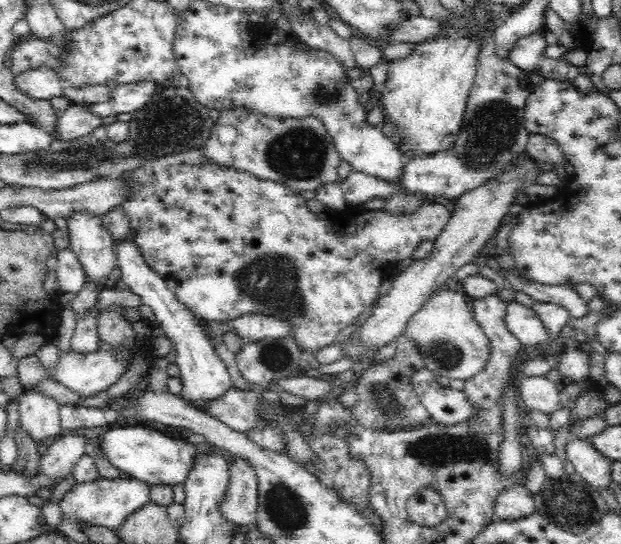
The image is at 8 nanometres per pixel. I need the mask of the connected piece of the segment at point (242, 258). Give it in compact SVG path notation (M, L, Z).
M192 149L177 155L163 156L162 159L156 159L152 163L144 163L135 171L122 174L133 180L137 188L131 199L122 204L122 209L126 210L128 219L130 219L129 228L134 233L134 243L142 251L145 263L150 266L166 282L168 289L176 295L176 298L186 306L186 308L195 316L203 320L218 320L218 322L233 321L235 318L247 313L258 313L280 319L288 323L288 331L292 333L293 340L299 348L306 353L314 355L318 350L335 344L334 340L340 330L348 328L366 310L370 310L374 300L378 298L378 288L382 284L382 276L386 274L386 266L390 262L397 262L398 258L409 258L417 250L423 241L436 241L436 238L442 233L445 225L448 224L451 211L443 204L427 202L412 213L386 213L386 210L367 210L360 209L360 214L350 213L354 216L354 230L350 226L344 226L344 220L336 220L336 224L330 220L320 220L314 216L306 207L306 199L302 198L300 193L285 187L284 183L277 183L271 180L257 179L256 177L244 172L234 171L226 167L208 166L203 163L200 156L200 149Z

